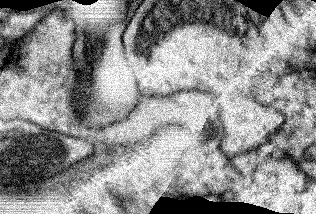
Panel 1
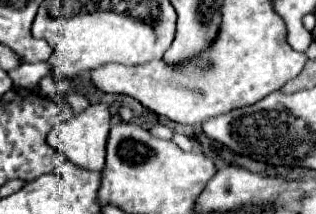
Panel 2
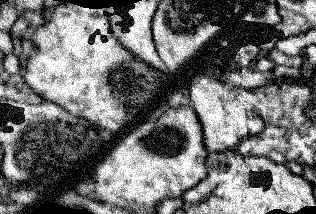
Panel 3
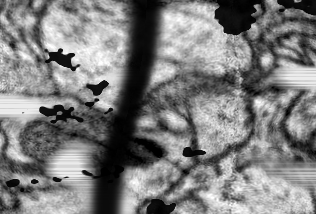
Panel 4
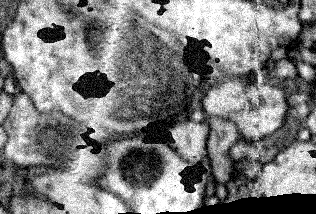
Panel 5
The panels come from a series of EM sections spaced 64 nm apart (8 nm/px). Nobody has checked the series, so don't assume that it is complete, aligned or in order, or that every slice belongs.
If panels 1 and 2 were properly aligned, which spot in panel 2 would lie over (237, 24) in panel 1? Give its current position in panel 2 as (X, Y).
(61, 8)

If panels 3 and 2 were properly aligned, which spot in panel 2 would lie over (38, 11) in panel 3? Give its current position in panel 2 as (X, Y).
(286, 0)

